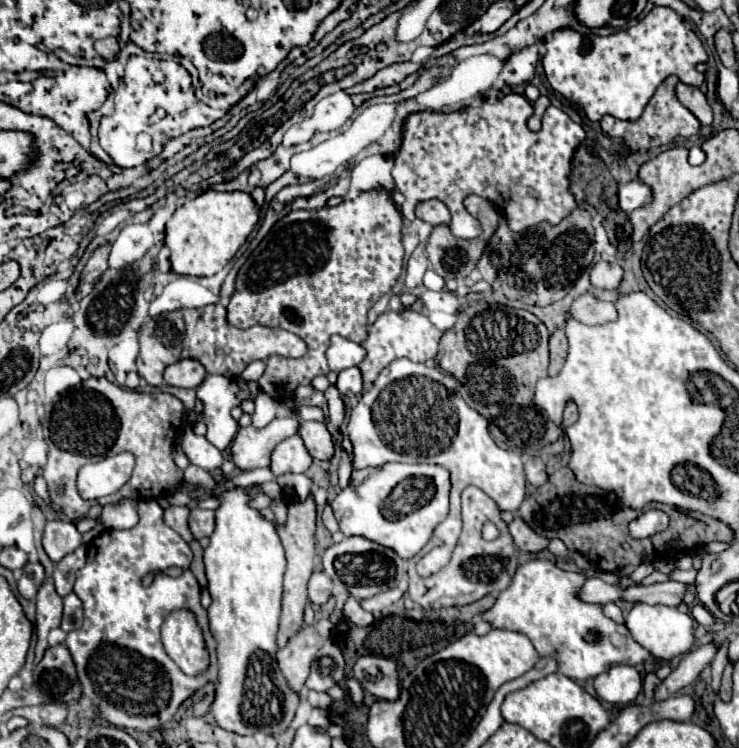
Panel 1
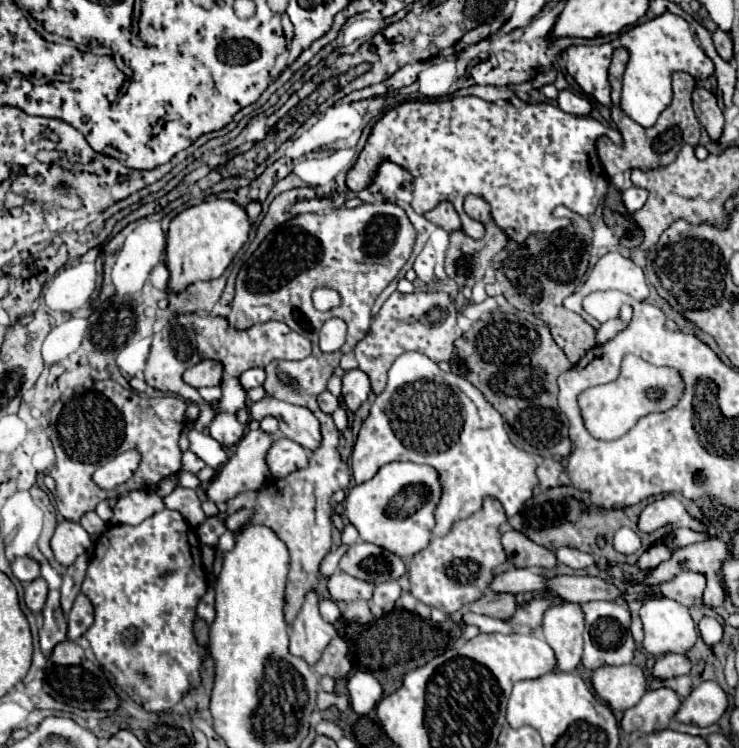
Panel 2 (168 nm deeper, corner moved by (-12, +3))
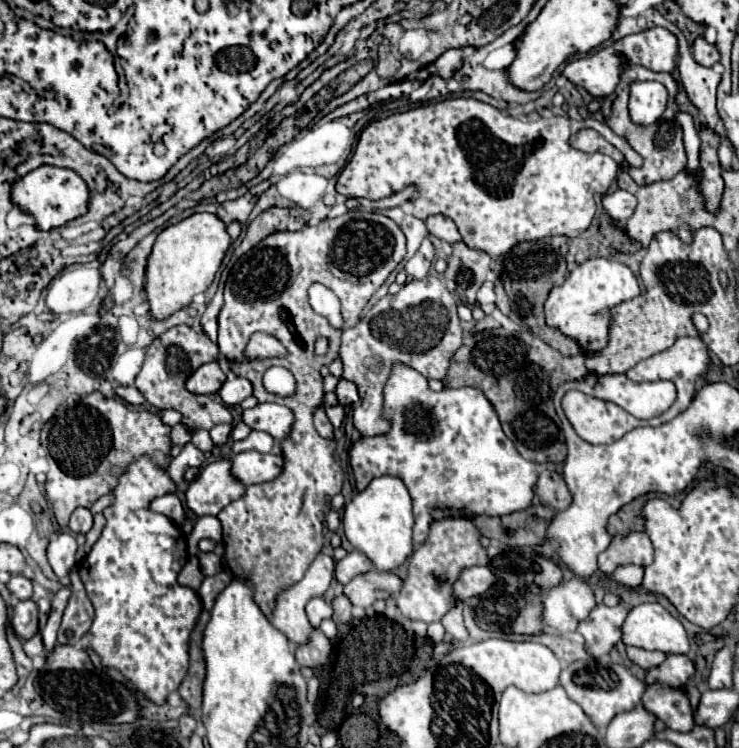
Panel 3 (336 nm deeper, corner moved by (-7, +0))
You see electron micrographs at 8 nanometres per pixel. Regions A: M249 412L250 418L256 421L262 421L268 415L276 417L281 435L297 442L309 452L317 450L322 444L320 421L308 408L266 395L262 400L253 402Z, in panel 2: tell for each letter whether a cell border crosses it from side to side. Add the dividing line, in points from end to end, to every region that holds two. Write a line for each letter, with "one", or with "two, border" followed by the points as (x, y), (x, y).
A: one

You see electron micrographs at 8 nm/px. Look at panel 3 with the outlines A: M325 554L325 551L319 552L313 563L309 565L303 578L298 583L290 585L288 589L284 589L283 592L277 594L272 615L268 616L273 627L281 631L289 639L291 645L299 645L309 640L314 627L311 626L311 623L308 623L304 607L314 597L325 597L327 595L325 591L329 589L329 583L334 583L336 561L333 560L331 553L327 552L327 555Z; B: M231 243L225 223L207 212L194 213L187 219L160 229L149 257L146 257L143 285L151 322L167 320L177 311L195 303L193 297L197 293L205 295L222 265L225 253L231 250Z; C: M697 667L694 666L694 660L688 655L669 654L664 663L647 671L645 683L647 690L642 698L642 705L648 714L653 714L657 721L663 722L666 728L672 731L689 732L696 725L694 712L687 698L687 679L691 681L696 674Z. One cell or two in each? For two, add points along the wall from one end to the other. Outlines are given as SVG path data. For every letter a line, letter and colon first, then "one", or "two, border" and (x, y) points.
A: one
B: one
C: two, border (647, 686), (656, 681), (668, 686), (684, 688)

